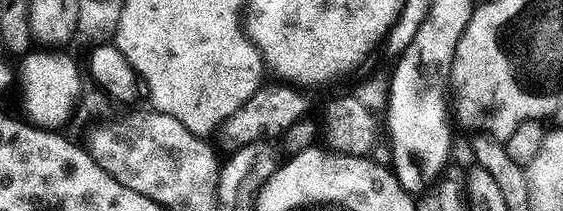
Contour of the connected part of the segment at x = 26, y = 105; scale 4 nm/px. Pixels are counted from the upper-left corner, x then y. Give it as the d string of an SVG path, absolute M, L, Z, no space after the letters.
M32 49L16 67L16 85L20 87L23 116L29 124L42 129L56 131L63 128L82 93L84 83L80 79L80 71L75 61L64 52L60 49Z

